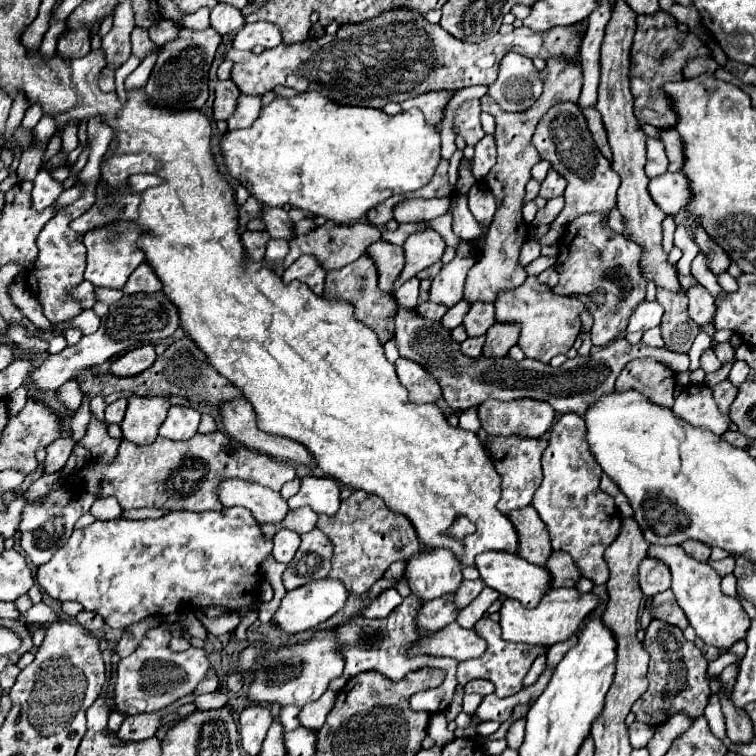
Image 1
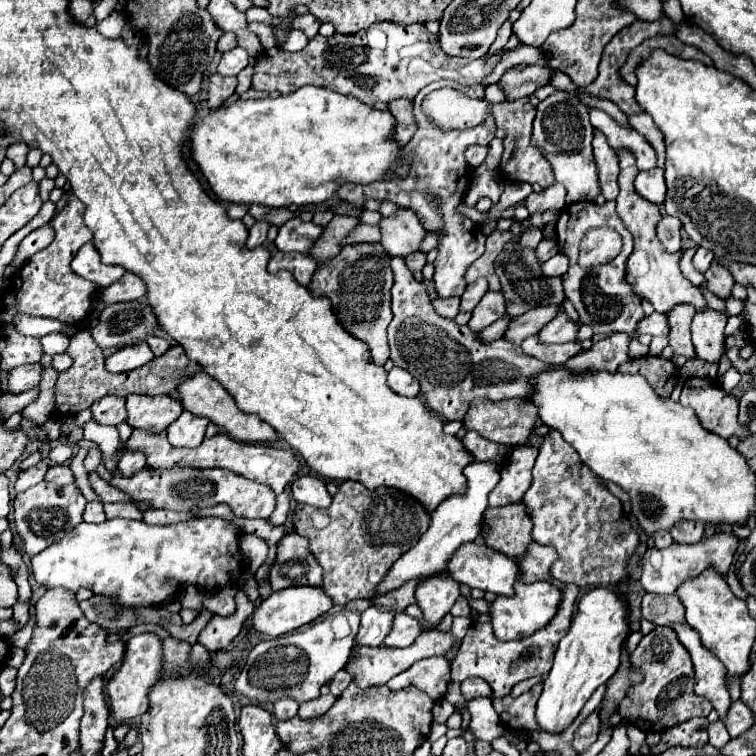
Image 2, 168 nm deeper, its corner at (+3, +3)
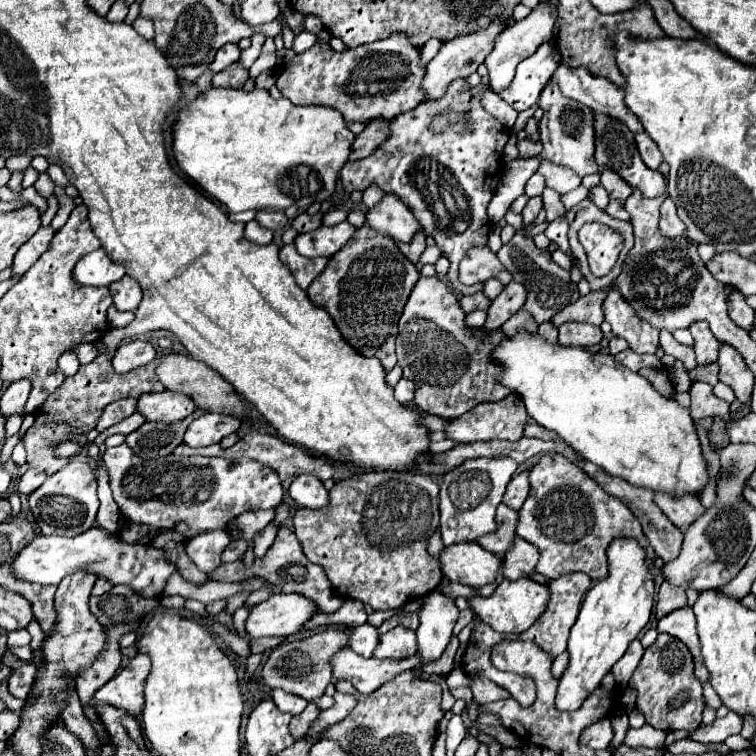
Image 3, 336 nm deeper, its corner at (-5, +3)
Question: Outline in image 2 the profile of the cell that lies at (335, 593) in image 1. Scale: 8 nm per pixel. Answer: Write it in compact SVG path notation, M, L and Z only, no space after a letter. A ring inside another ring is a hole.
M310 585L288 587L288 589L282 589L282 591L274 591L270 597L266 597L260 603L260 607L252 615L252 625L254 625L256 631L266 633L268 637L280 637L284 633L290 633L290 631L322 617L326 611L330 611L332 605L334 603L330 601L324 587L310 587Z

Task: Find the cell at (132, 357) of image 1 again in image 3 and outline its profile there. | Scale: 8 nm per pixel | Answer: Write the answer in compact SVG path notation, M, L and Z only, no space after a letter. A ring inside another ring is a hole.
M126 341L118 347L112 365L116 373L128 373L136 367L150 363L156 357L156 349L148 341Z

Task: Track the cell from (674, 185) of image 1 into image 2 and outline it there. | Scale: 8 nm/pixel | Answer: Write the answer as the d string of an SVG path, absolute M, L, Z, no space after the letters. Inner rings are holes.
M654 167L650 171L640 171L636 181L634 181L636 193L648 199L650 203L662 205L666 199L666 179L664 179L664 169Z

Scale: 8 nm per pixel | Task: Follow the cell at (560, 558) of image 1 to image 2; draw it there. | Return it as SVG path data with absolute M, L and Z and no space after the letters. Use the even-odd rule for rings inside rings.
M532 543L528 553L518 561L520 563L520 579L524 583L552 579L550 567L556 559L558 559L558 553L554 547Z

